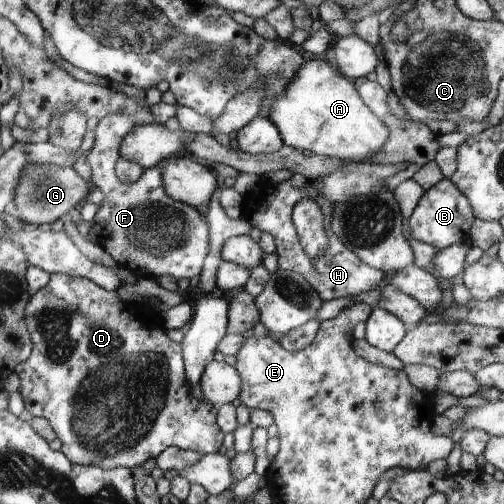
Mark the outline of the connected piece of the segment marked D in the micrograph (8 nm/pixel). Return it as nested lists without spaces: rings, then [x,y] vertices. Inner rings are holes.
[[[52,273],[48,284],[32,294],[32,298],[25,306],[25,317],[29,325],[29,331],[32,333],[32,340],[34,340],[34,356],[30,356],[30,360],[26,359],[26,364],[18,365],[18,372],[22,374],[21,393],[25,409],[33,417],[44,417],[50,423],[63,444],[61,451],[71,461],[83,465],[95,464],[105,469],[113,469],[114,467],[132,469],[144,464],[150,458],[156,459],[161,452],[170,447],[200,451],[204,455],[206,453],[218,453],[225,435],[216,421],[219,410],[212,403],[207,403],[205,399],[196,400],[188,392],[186,374],[184,374],[183,346],[181,343],[174,344],[166,336],[166,328],[157,319],[147,316],[146,320],[142,320],[142,312],[134,310],[134,308],[128,308],[118,298],[116,291],[105,289],[94,281],[82,277],[71,277],[60,273]]]

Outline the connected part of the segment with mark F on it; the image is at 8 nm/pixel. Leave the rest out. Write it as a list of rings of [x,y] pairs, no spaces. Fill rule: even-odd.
[[[111,114],[101,118],[96,126],[95,143],[86,160],[91,168],[91,182],[102,190],[104,200],[98,205],[87,239],[104,250],[108,249],[105,251],[137,279],[168,275],[177,281],[180,278],[190,280],[202,272],[202,264],[210,248],[208,222],[196,207],[178,202],[168,195],[160,166],[145,169],[144,174],[133,183],[123,182],[117,176],[118,148],[130,130],[137,126],[132,119],[127,115]]]

